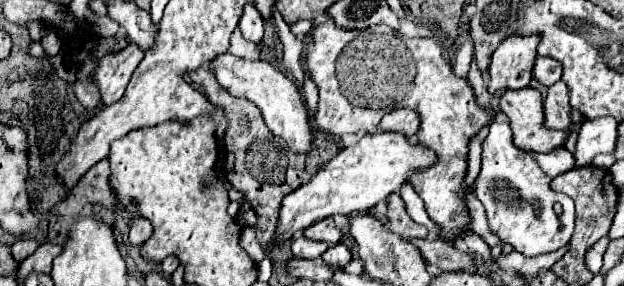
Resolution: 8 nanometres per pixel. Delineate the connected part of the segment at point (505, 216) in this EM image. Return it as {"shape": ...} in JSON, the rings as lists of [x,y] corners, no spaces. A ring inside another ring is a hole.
{"shape":[[[498,111],[490,133],[482,143],[482,169],[474,185],[476,197],[482,201],[488,217],[490,231],[502,241],[514,245],[524,257],[534,257],[540,253],[550,253],[564,247],[574,231],[574,201],[568,195],[552,191],[548,177],[530,153],[514,147],[512,129],[508,117]],[[552,205],[562,205],[562,217],[556,217]]]}

